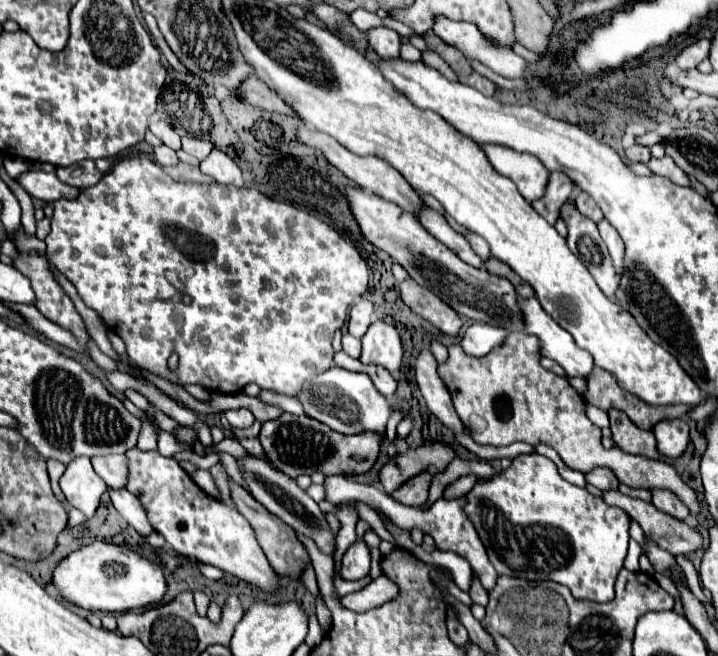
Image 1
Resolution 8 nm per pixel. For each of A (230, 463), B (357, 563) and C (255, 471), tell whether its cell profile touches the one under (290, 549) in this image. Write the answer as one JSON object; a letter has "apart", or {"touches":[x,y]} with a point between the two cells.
{"A":{"touches":[239,484]},"B":"apart","C":{"touches":[269,510]}}

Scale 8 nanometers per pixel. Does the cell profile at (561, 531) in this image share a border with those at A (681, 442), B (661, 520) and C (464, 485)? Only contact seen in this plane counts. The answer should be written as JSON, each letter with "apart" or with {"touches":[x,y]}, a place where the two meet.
{"A":"apart","B":{"touches":[616,507]},"C":{"touches":[475,485]}}

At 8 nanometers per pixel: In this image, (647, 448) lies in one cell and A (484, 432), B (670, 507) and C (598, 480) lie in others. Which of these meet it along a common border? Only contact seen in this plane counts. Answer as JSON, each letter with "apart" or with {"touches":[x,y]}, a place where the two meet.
{"A":{"touches":[635,454]},"B":"apart","C":"apart"}

